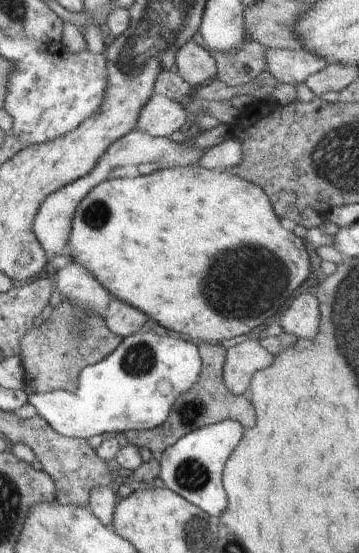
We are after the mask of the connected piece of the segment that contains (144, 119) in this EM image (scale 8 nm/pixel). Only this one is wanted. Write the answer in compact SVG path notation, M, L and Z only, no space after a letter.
M153 93L150 101L141 109L138 119L138 129L153 135L153 137L167 137L177 132L189 121L187 110L183 104Z

